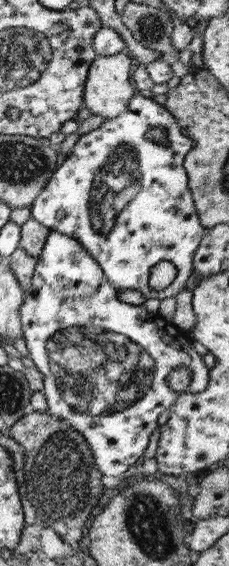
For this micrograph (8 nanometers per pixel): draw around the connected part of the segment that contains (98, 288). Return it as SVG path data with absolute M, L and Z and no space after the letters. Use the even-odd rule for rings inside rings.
M49 230L36 258L31 284L28 291L23 292L19 320L28 358L43 375L41 390L45 395L46 411L84 438L93 464L104 479L120 477L144 453L150 433L158 426L158 415L170 408L184 392L203 390L209 369L193 351L187 331L158 313L146 311L142 304L128 305L118 301L117 290L75 239ZM178 366L190 370L191 375L182 393L170 389L165 382L168 373Z

